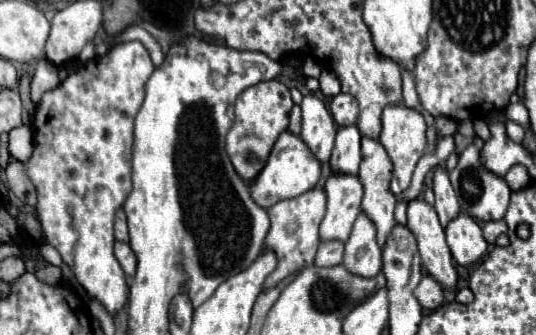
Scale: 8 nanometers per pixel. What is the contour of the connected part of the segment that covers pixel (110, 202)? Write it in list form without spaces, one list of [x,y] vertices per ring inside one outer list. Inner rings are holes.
[[[133,40],[133,42],[119,42],[115,44],[105,56],[97,56],[93,58],[91,62],[87,62],[79,72],[67,76],[65,82],[61,82],[55,90],[49,90],[43,94],[43,100],[41,104],[37,106],[35,110],[35,116],[33,116],[33,124],[31,124],[31,130],[33,130],[33,156],[25,162],[25,172],[27,176],[31,178],[31,182],[35,184],[37,188],[37,218],[41,220],[41,226],[43,226],[43,232],[47,236],[47,242],[51,246],[57,248],[57,252],[61,254],[63,262],[75,272],[75,278],[77,282],[87,290],[87,294],[91,298],[95,298],[111,316],[115,316],[127,302],[127,282],[125,282],[125,274],[123,274],[123,268],[119,266],[117,258],[113,256],[113,244],[115,244],[115,238],[113,238],[113,222],[115,222],[115,212],[121,208],[121,204],[125,202],[125,198],[129,196],[131,192],[131,152],[133,152],[133,120],[135,120],[135,114],[139,112],[141,104],[143,104],[143,98],[145,98],[145,82],[149,80],[149,76],[153,74],[153,62],[149,58],[149,52],[147,48]]]

